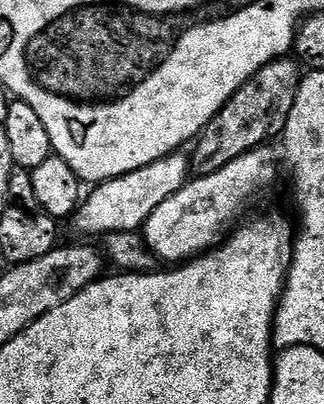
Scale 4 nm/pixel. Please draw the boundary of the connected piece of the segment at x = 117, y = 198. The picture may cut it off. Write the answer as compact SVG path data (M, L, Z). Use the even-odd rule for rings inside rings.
M173 153L162 157L158 161L154 161L150 165L146 165L142 169L134 169L130 173L120 175L117 179L107 179L104 183L97 183L91 188L92 191L83 196L82 202L76 208L76 214L71 216L70 223L76 226L76 231L80 235L97 235L103 237L112 234L115 231L118 233L139 232L143 228L150 213L166 201L168 197L174 196L183 189L185 183L190 179L190 159L187 154Z

